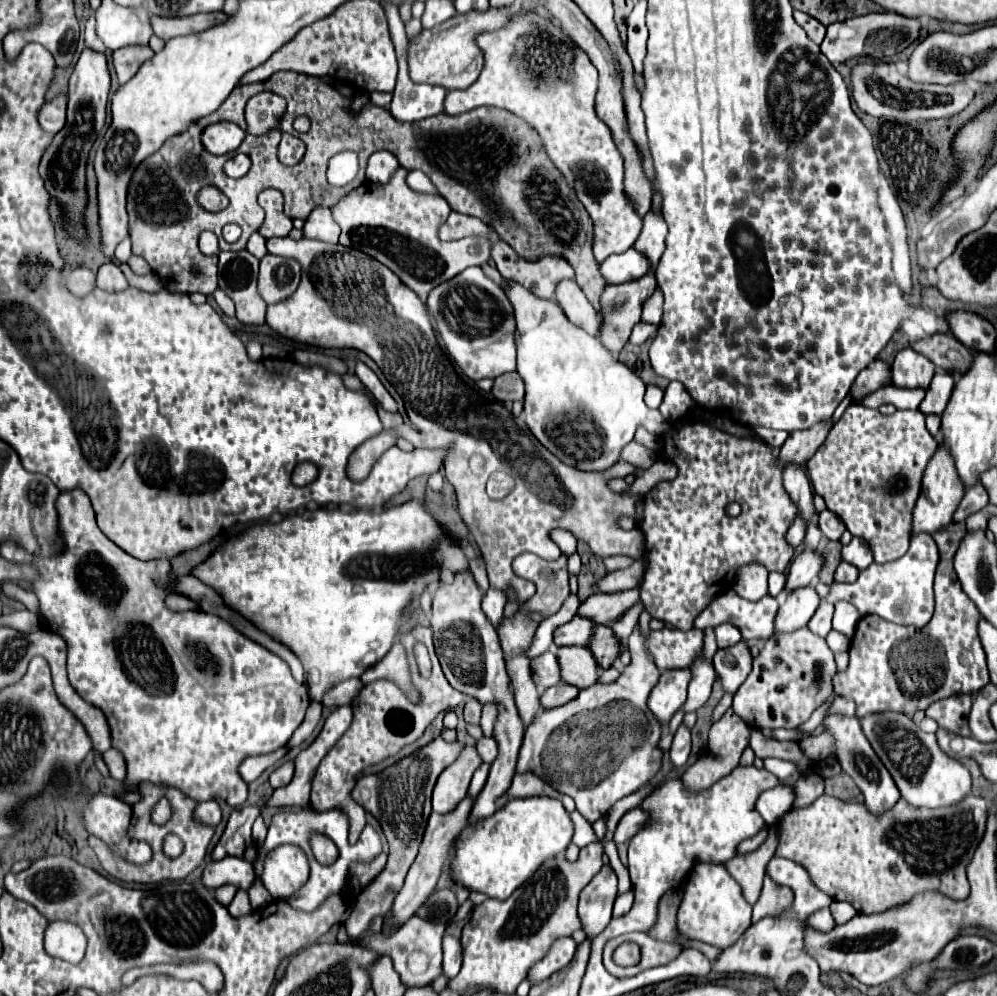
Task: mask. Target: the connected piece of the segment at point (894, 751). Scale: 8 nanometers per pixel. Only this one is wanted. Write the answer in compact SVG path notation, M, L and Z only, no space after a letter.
M879 712L865 716L861 728L871 742L875 754L881 758L889 774L893 776L901 798L907 802L917 802L919 808L947 808L965 800L971 794L971 774L969 770L945 756L935 740L935 734L925 734L919 726L905 714L899 712Z

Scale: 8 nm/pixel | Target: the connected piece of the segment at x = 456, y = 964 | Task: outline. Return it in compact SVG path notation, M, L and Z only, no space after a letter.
M453 936L443 938L443 976L455 978L461 968L461 944Z

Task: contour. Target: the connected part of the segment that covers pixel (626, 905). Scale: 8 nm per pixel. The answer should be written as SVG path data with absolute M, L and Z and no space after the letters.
M627 892L627 894L623 894L623 896L617 896L615 906L613 906L613 916L615 916L615 918L625 916L625 914L631 910L631 906L633 906L633 892Z

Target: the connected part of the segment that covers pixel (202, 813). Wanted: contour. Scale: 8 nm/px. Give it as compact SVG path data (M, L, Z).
M207 800L207 802L201 802L197 808L195 808L195 814L197 814L197 820L201 824L211 824L211 826L217 826L219 820L221 820L221 808L215 800Z

